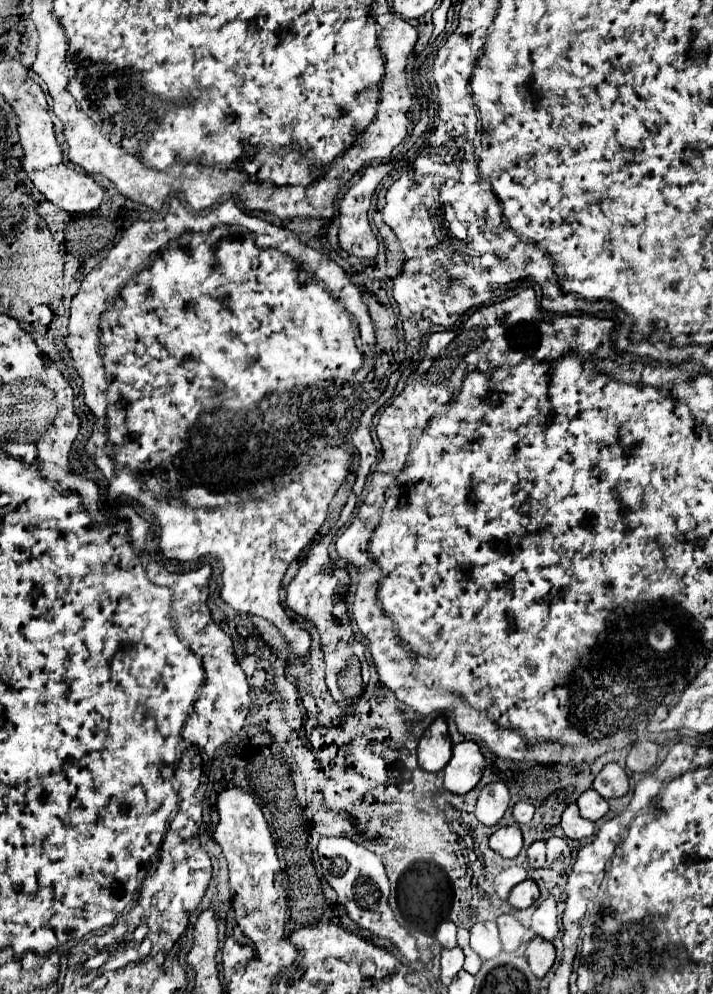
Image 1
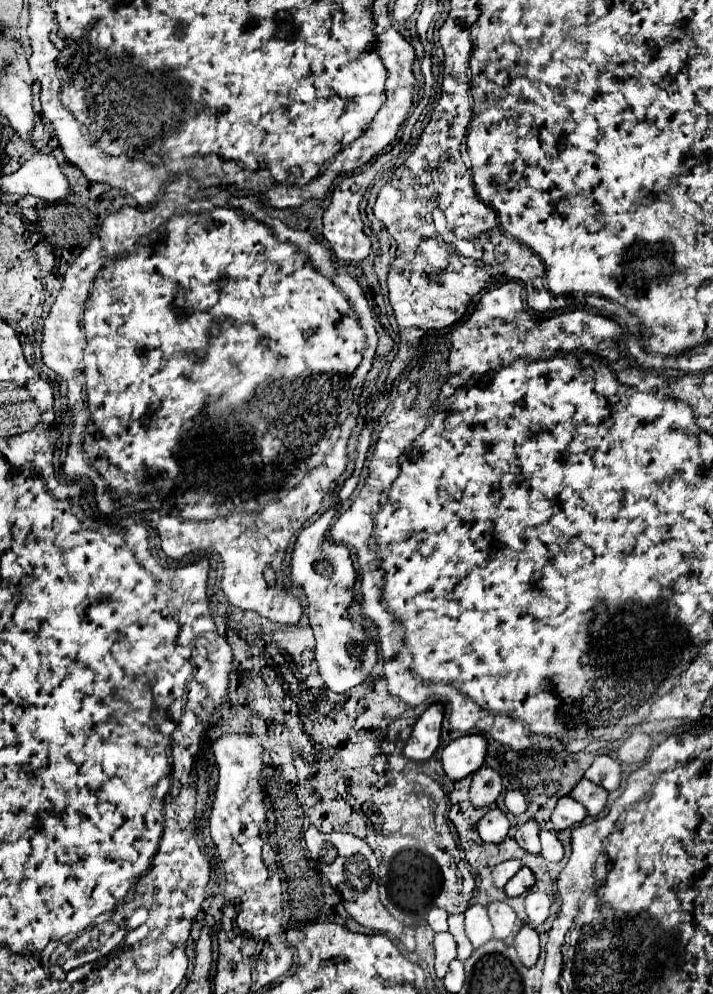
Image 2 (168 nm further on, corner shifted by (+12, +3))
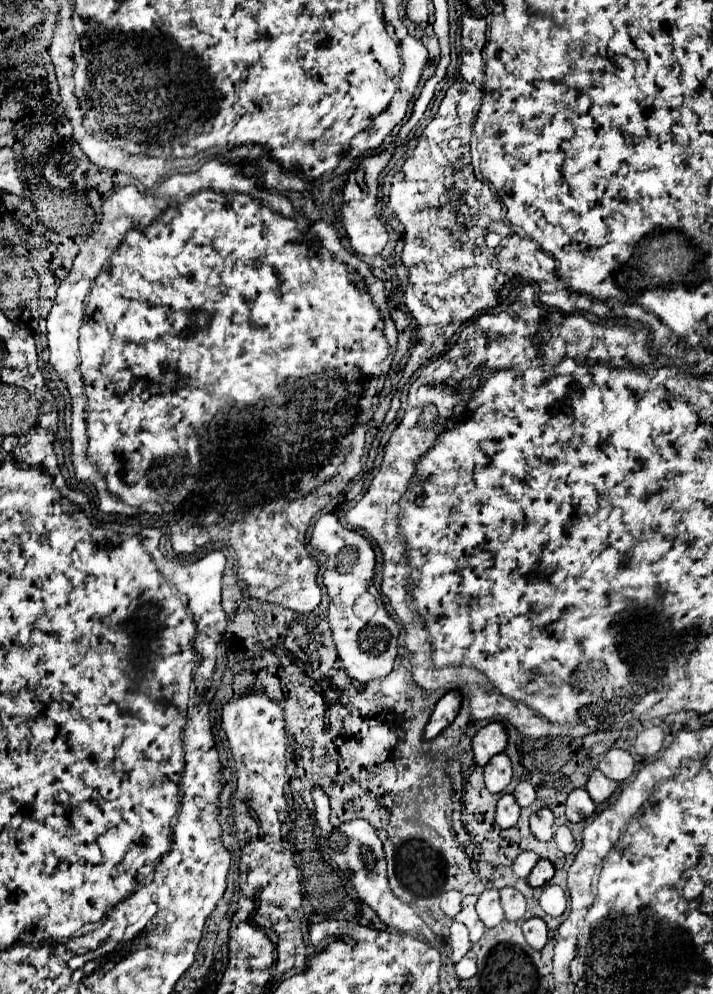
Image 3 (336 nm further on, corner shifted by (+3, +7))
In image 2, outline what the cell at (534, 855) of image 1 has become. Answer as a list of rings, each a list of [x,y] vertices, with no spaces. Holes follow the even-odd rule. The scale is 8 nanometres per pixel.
[[[527,820],[515,834],[515,840],[521,848],[525,848],[531,854],[541,852],[541,842],[539,842],[539,826],[537,820]]]

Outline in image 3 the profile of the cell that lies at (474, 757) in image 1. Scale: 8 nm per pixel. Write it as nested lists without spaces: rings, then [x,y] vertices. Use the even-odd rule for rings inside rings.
[[[490,722],[488,726],[480,728],[478,734],[472,738],[472,752],[474,762],[478,766],[488,764],[488,760],[496,754],[500,754],[506,748],[508,734],[500,722]]]

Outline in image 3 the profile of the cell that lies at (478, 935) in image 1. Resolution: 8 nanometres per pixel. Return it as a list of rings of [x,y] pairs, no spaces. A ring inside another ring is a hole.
[[[498,890],[482,892],[480,898],[478,898],[478,904],[476,904],[476,912],[482,918],[486,928],[496,928],[504,920],[504,912],[502,912],[502,906],[500,906]]]

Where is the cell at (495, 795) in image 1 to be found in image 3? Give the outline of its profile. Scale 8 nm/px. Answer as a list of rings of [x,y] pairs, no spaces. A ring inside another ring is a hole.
[[[496,754],[484,766],[484,782],[490,792],[502,792],[512,780],[512,764],[506,754]]]

